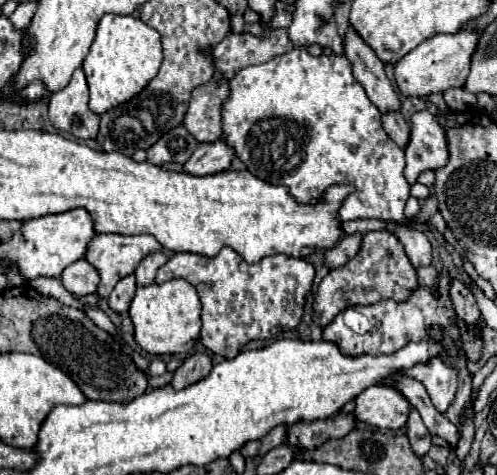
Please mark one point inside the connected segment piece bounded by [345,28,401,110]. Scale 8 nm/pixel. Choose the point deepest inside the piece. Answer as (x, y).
(368, 70)

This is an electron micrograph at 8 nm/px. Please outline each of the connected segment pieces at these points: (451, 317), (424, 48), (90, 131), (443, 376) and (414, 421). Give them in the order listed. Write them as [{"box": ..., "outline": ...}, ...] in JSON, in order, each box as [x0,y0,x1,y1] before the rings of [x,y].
[{"box":[323,270,463,356],"outline":[[[449,270],[439,272],[439,284],[435,286],[419,286],[405,302],[393,302],[393,300],[379,300],[371,306],[357,306],[361,314],[365,314],[369,320],[373,320],[375,328],[369,334],[353,334],[343,324],[343,314],[335,316],[335,320],[323,328],[325,342],[337,342],[341,346],[341,354],[349,356],[361,356],[361,354],[393,354],[405,346],[405,342],[421,342],[421,338],[431,338],[433,330],[441,330],[457,350],[463,350],[463,330],[457,324],[457,314],[451,304],[451,274]]]},{"box":[395,30,481,96],"outline":[[[459,30],[455,34],[437,34],[421,42],[415,50],[403,56],[395,64],[395,82],[399,90],[407,96],[425,96],[433,92],[445,92],[447,88],[463,86],[469,76],[471,56],[481,38],[479,30]]]},{"box":[49,68,99,140],"outline":[[[81,68],[73,72],[71,82],[51,94],[49,98],[49,120],[55,128],[69,132],[81,140],[89,140],[97,136],[99,116],[89,110],[89,88],[85,82],[85,74]]]},{"box":[401,356,459,414],"outline":[[[443,356],[431,358],[427,364],[417,364],[409,370],[401,370],[401,374],[421,382],[433,406],[443,414],[455,400],[455,392],[459,386],[459,370],[455,366],[449,366]]]},{"box":[407,408,431,456],"outline":[[[413,408],[409,414],[409,424],[407,424],[407,438],[411,442],[411,448],[417,456],[425,456],[431,448],[431,434],[427,432],[419,412]]]}]

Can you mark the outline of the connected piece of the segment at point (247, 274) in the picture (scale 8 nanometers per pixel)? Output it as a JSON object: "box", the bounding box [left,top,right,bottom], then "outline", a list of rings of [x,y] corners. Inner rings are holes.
{"box":[155,246,315,360],"outline":[[[225,246],[215,258],[189,254],[189,252],[171,254],[171,258],[165,262],[165,266],[161,266],[161,270],[157,272],[155,282],[163,284],[173,278],[187,280],[189,284],[195,286],[195,290],[199,294],[199,300],[203,304],[201,344],[211,354],[217,354],[217,356],[223,356],[225,360],[229,360],[229,358],[235,358],[241,352],[241,348],[245,344],[249,344],[251,340],[271,340],[277,334],[295,330],[301,324],[305,302],[311,294],[311,286],[315,280],[315,266],[311,262],[307,262],[305,258],[293,258],[293,256],[285,256],[285,254],[267,256],[259,264],[247,264],[233,248]]]}

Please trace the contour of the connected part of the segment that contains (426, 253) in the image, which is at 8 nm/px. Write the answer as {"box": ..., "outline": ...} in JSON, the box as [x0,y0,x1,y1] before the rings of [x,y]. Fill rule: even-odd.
{"box":[393,226,431,268],"outline":[[[395,226],[393,236],[403,244],[407,258],[415,268],[431,264],[431,244],[423,232],[411,230],[407,226]]]}

